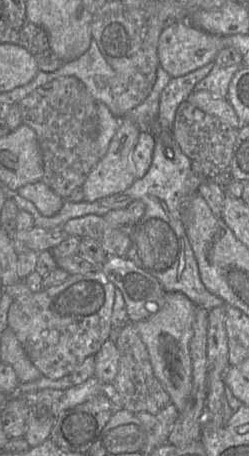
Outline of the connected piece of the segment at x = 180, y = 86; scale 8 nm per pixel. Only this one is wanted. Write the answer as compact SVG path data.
M212 61L184 76L171 78L161 93L159 114L150 126L149 133L154 137L159 137L162 130L170 129L172 131L179 105L188 100L188 97L194 91L195 85L211 72L214 65L215 62Z

